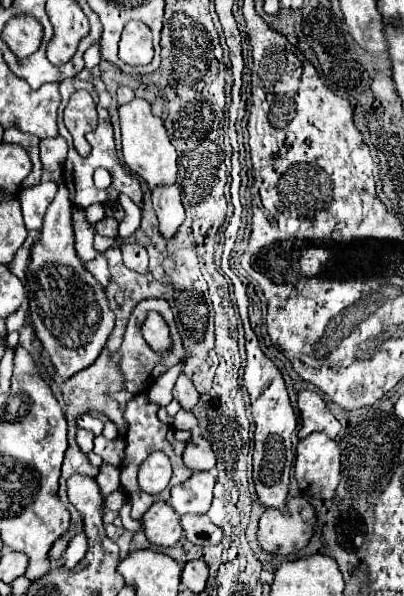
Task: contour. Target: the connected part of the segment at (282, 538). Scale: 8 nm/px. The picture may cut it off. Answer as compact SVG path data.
M305 497L287 501L287 513L281 509L267 509L259 519L259 541L265 551L275 555L289 555L303 549L317 523L315 509Z

